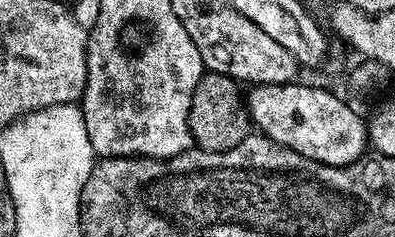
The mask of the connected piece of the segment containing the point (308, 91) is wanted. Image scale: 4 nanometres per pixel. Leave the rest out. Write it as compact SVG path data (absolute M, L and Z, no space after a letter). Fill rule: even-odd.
M295 81L282 86L253 85L246 94L251 125L265 138L327 166L349 166L365 157L370 146L368 126L359 112L320 86L296 85Z

